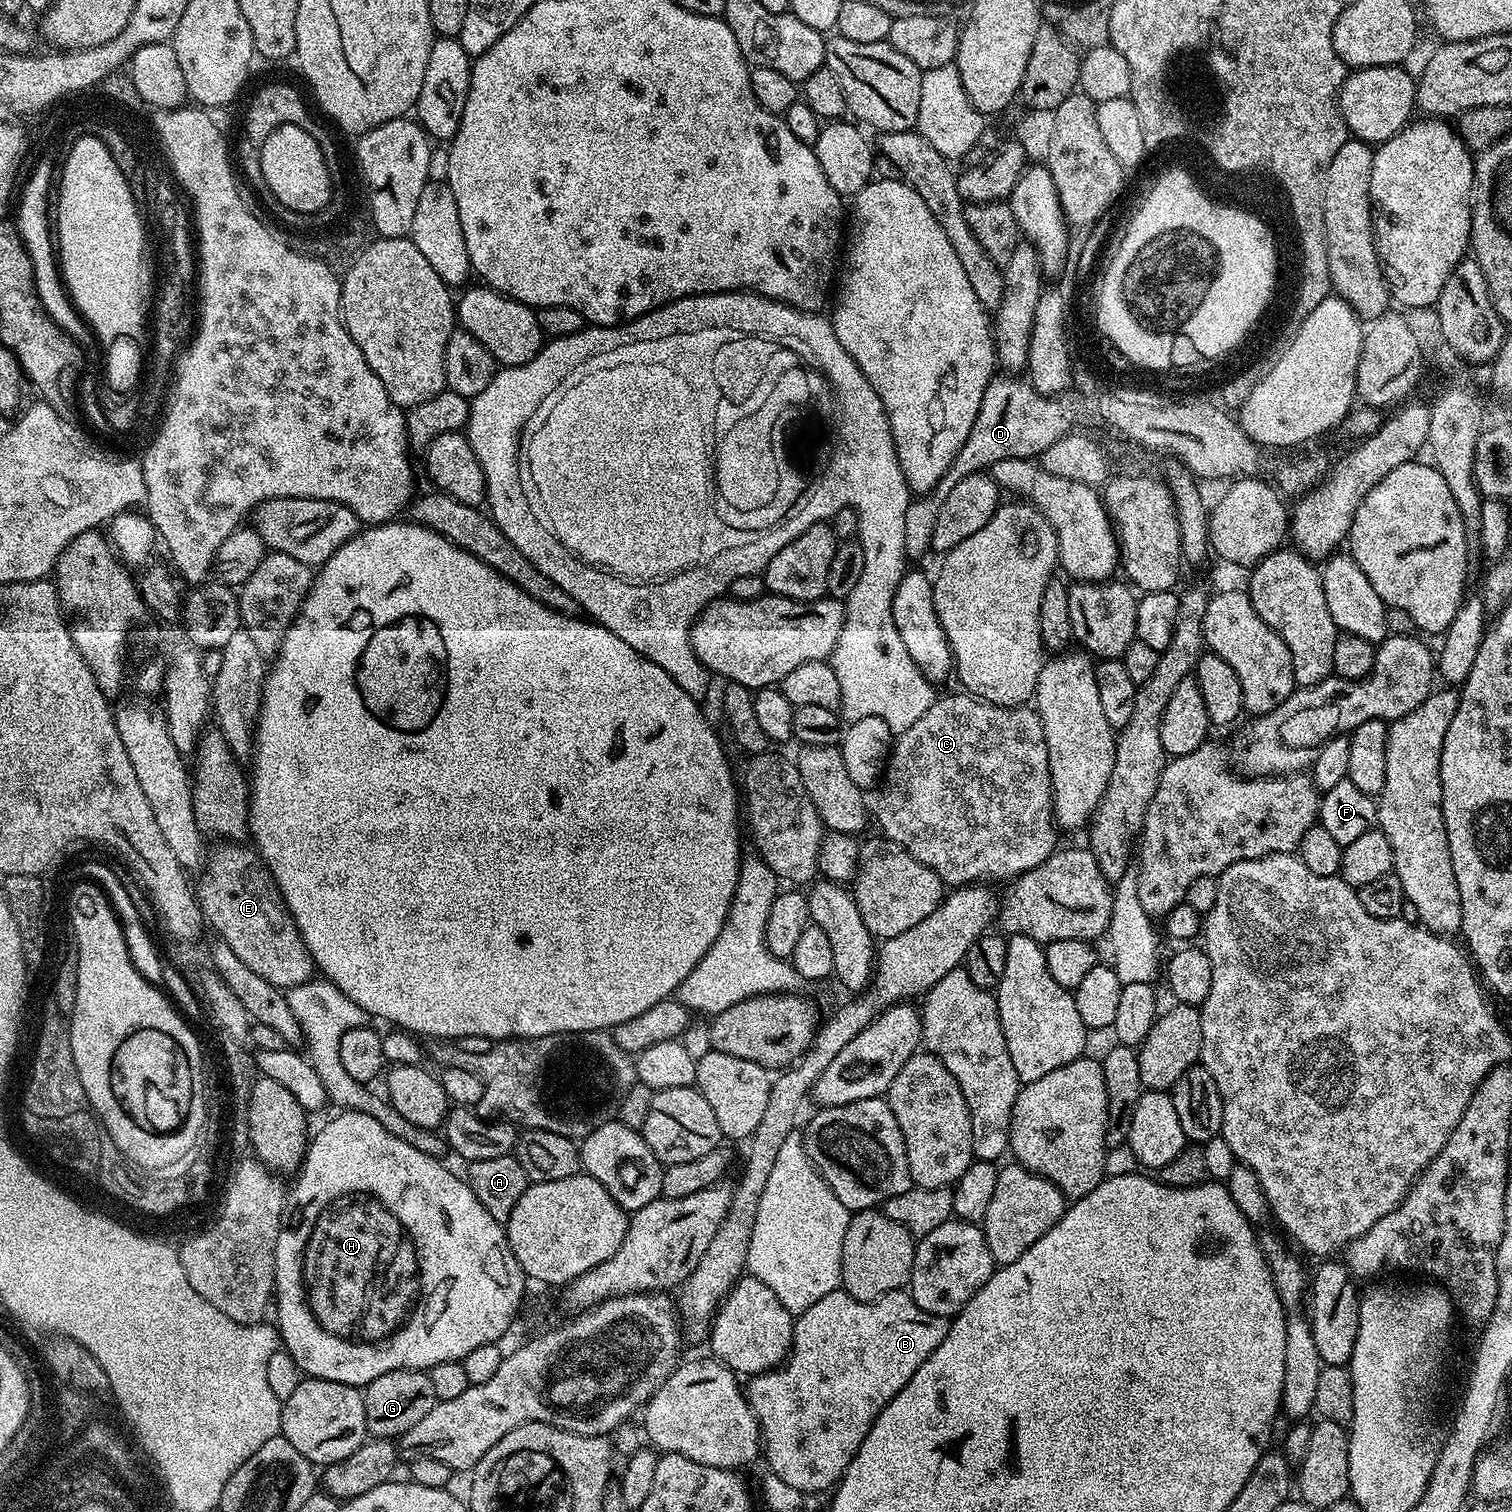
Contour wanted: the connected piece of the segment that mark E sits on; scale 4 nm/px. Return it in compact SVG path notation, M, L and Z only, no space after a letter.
M236 842L219 846L212 857L211 852L207 857L204 877L194 888L205 925L211 931L213 928L223 944L230 946L254 974L266 978L275 988L287 990L312 980L312 955L306 950L304 939L259 852L251 847L240 848L244 846Z

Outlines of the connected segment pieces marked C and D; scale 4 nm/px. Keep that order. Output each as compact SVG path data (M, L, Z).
M959 694L960 696L941 695L910 730L899 733L895 737L892 751L886 765L886 771L879 785L880 797L874 804L874 820L880 823L879 830L898 846L902 846L920 863L924 863L934 874L941 877L945 885L963 886L966 884L978 884L992 882L988 880L1004 880L1021 876L1024 872L1034 870L1046 858L1057 851L1057 829L1054 827L1054 815L1052 809L1052 783L1050 782L1050 762L1048 761L1048 747L1042 730L1040 715L1035 707L1021 706L1019 708L1007 708L991 704L971 694Z
M1000 374L986 386L986 394L982 394L982 406L978 406L978 418L974 418L974 426L970 426L970 434L966 434L966 442L962 442L962 450L950 462L950 470L938 478L938 482L927 494L917 495L909 499L906 510L906 546L905 557L909 561L920 560L929 555L932 546L932 535L936 525L936 517L941 506L950 498L950 490L975 472L991 470L995 464L1006 458L1039 457L1058 438L1069 435L1073 431L1072 417L1074 410L1070 402L1057 403L1054 399L1042 398L1042 394L1031 383L1012 374Z

